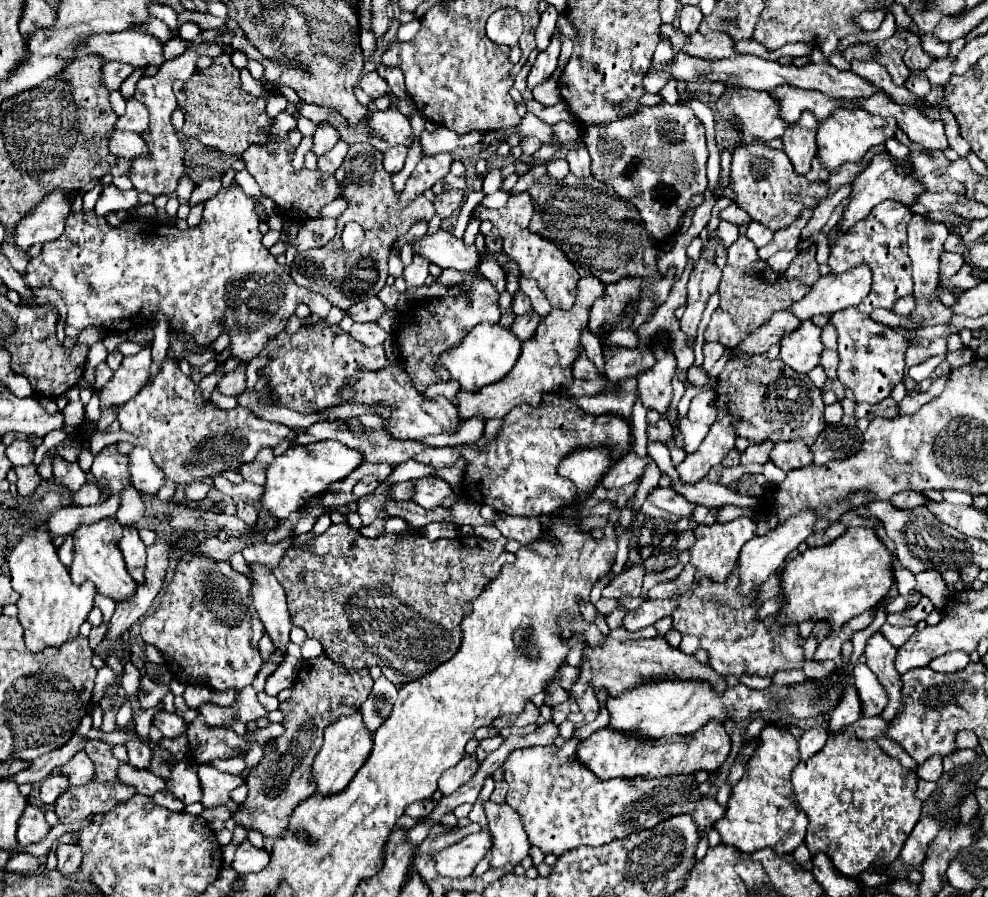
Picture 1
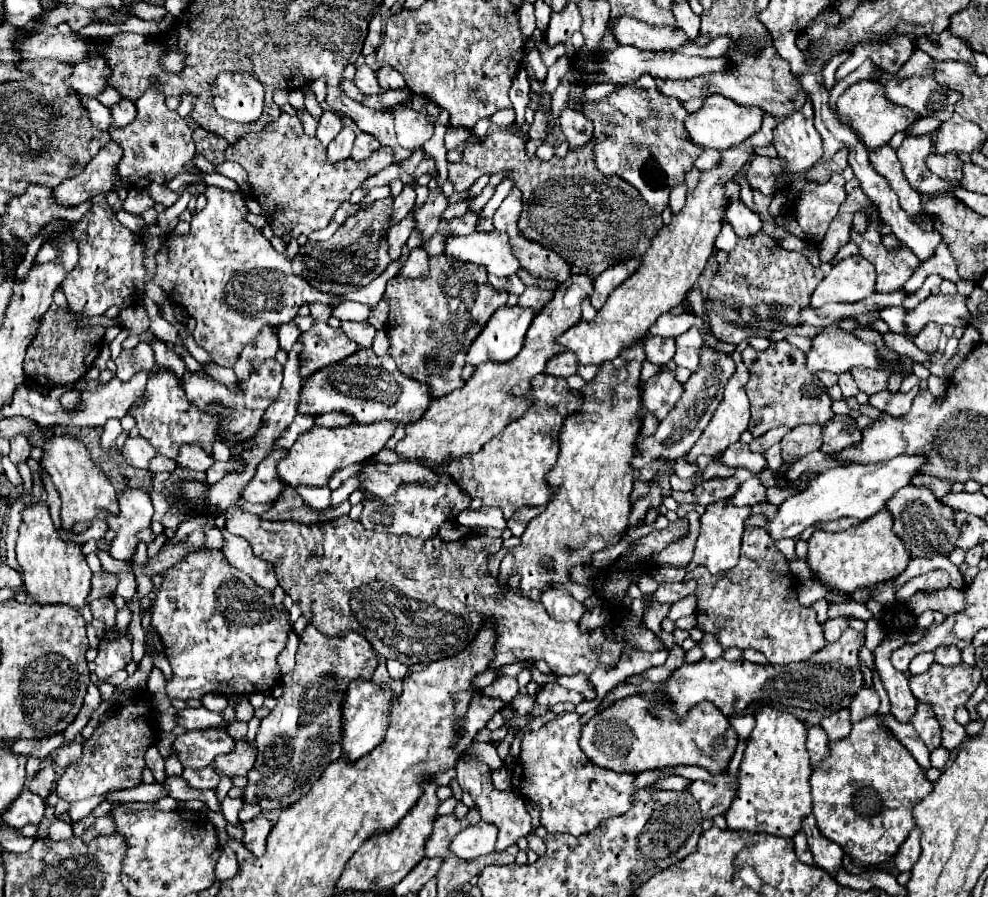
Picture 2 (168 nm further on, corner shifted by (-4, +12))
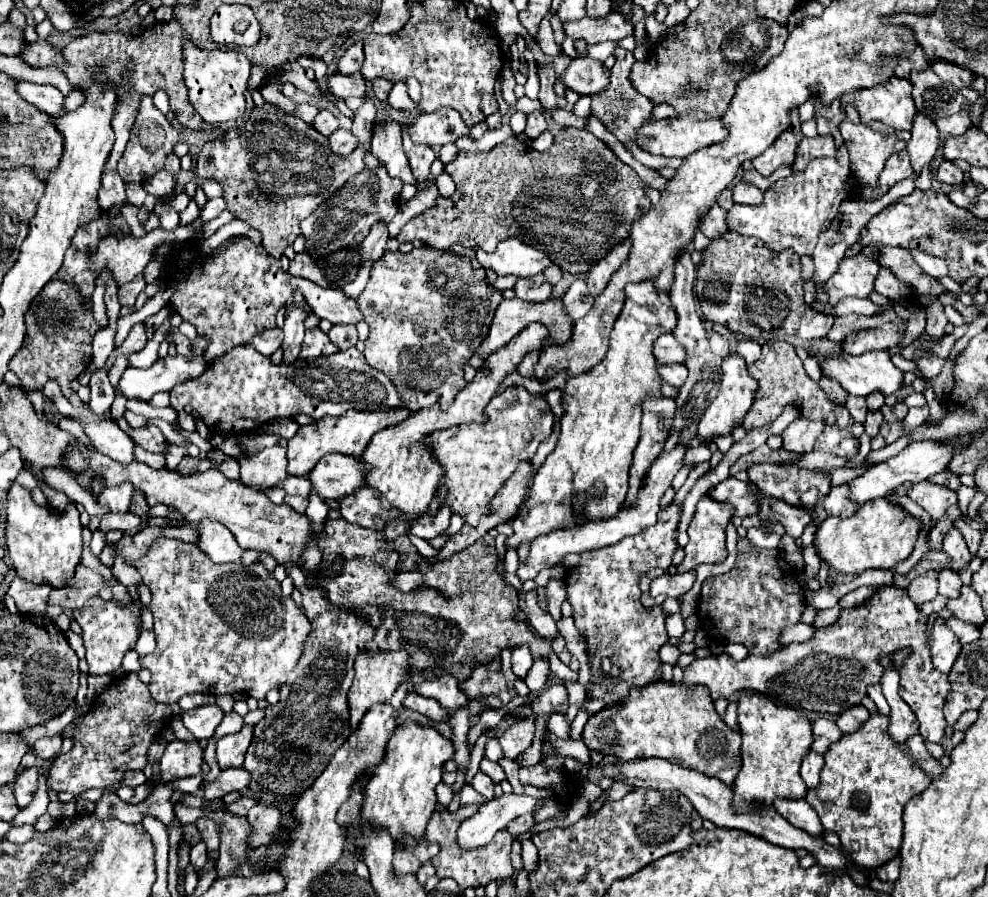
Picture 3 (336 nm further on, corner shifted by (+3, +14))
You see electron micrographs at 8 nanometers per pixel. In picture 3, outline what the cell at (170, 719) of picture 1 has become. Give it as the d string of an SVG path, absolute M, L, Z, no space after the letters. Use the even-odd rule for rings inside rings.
M206 704L200 708L194 708L192 712L184 712L182 714L182 722L184 726L198 738L212 738L212 734L216 732L218 724L222 722L222 710L218 708L218 704Z

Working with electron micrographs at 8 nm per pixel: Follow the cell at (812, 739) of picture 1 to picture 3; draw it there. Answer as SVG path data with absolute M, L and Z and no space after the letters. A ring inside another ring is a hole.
M808 750L808 754L802 760L802 768L800 768L800 776L802 776L802 780L806 782L808 788L818 786L822 766L824 766L824 756L814 752L814 750Z

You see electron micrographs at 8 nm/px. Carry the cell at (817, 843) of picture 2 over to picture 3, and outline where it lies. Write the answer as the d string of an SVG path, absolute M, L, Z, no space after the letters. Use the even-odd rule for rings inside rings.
M776 800L774 808L778 810L778 814L782 814L792 826L808 832L810 836L824 836L822 824L818 822L818 814L814 812L814 808L806 802L806 800Z

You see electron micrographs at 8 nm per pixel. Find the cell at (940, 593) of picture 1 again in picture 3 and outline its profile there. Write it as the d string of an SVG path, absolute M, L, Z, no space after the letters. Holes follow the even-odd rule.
M948 568L940 570L938 582L940 582L938 592L942 596L946 596L946 598L958 598L958 592L962 588L962 580L960 580L960 576L954 570L948 570Z

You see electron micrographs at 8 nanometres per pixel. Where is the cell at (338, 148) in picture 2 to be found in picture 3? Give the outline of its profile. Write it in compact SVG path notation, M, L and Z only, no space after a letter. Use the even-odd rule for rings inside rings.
M338 128L328 140L330 140L332 152L334 154L340 154L340 156L346 156L346 154L350 154L356 148L354 136L348 130L342 130L342 128Z

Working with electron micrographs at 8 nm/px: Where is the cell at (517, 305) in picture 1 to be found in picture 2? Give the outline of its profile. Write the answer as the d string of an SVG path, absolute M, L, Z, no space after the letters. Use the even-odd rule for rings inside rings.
M513 274L513 276L509 276L509 278L507 278L505 290L507 290L509 294L517 294L517 296L521 296L521 292L525 290L525 284L521 282L521 278L519 278L517 274Z

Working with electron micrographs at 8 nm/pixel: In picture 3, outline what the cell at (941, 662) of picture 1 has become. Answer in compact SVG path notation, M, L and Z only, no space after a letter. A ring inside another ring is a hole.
M942 622L934 624L932 630L932 642L930 642L930 652L932 652L932 664L940 672L950 672L952 664L956 662L958 654L962 650L960 640L954 636L952 630L944 628Z

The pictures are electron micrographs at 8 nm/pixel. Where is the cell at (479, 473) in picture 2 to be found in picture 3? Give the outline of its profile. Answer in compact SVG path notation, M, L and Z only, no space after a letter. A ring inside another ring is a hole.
M508 386L504 392L496 394L490 404L486 406L488 422L486 424L462 424L456 428L446 428L434 432L426 442L434 448L440 464L446 468L444 484L448 488L450 506L454 512L458 512L466 524L476 526L480 516L492 514L490 500L498 494L498 490L506 484L506 480L516 472L516 466L520 462L528 462L534 458L538 446L546 440L546 436L552 434L554 426L554 414L546 402L544 396L534 396L522 386Z

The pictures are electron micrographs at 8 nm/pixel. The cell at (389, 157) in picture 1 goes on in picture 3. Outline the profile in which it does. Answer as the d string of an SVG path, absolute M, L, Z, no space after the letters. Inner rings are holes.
M264 104L262 108L252 110L250 120L242 128L230 128L222 138L204 144L196 160L196 174L200 178L216 178L222 182L228 210L234 212L236 218L246 220L252 228L260 230L262 246L268 250L268 254L280 258L284 248L300 234L300 222L308 218L322 202L326 202L336 190L340 190L352 176L366 168L364 156L368 152L368 148L358 146L352 154L338 156L330 150L328 138L318 134L310 124L286 116L274 104Z

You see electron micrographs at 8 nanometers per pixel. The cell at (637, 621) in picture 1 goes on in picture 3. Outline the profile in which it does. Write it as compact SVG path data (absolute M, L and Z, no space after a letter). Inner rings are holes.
M694 570L692 572L684 572L684 574L664 574L656 580L650 582L650 594L658 596L658 594L666 594L670 598L680 598L684 592L688 592L694 584Z

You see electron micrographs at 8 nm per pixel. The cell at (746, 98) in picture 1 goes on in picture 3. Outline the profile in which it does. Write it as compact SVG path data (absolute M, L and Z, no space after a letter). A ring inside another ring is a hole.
M690 116L664 118L664 120L654 120L646 126L642 126L642 130L640 130L642 148L650 154L658 154L658 156L666 156L666 158L672 158L672 156L686 158L704 146L722 142L722 138L726 138L726 136L728 136L728 128L722 122L722 118L706 118L706 120L694 120Z

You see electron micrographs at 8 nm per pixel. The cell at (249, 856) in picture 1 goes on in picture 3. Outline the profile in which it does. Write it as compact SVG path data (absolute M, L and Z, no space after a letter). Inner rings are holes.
M256 804L248 812L248 824L250 824L250 840L248 846L256 848L260 844L268 844L274 836L280 836L280 826L282 826L282 814L276 806L268 804Z

